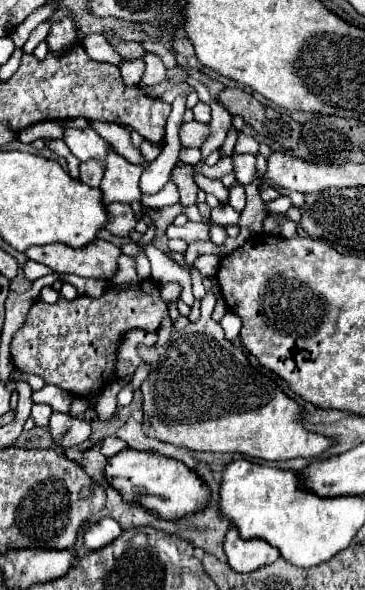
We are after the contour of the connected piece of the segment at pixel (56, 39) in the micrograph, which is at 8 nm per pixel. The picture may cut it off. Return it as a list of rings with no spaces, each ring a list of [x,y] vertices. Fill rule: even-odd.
[[[64,19],[64,21],[52,25],[46,41],[48,41],[48,47],[50,47],[52,53],[60,53],[60,51],[66,51],[68,47],[72,47],[78,41],[78,33],[74,31],[72,21]]]

